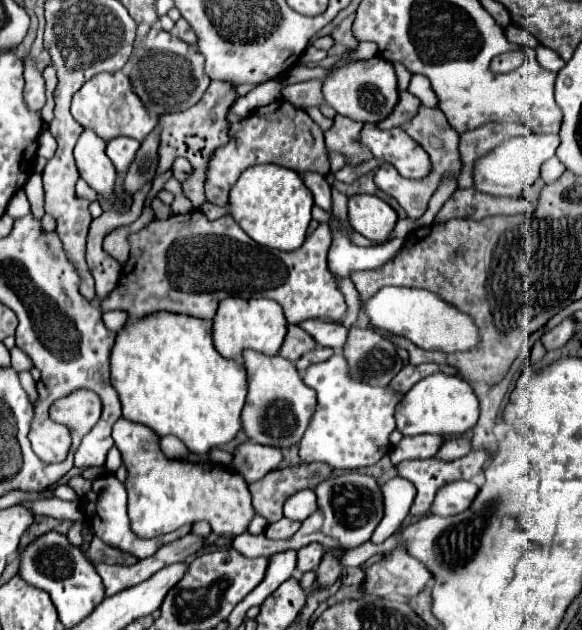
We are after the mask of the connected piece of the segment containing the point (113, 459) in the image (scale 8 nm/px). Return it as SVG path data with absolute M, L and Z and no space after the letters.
M111 447L109 453L107 453L107 461L105 461L105 467L109 467L109 471L117 471L121 467L121 453L117 447Z

